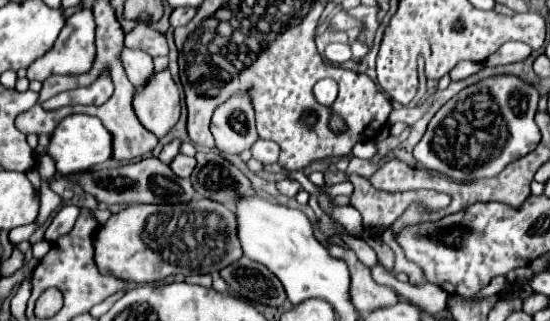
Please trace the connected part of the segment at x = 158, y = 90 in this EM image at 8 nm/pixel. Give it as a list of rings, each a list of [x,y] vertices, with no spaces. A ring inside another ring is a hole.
[[[169,70],[157,72],[143,88],[135,94],[135,114],[147,130],[155,132],[157,138],[165,136],[179,120],[179,90],[173,82]]]

